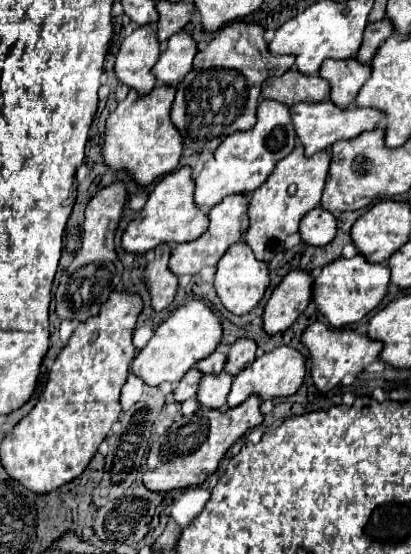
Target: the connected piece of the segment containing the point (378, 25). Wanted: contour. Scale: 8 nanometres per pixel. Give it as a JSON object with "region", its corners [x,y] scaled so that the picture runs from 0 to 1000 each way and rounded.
{"region":[[[932,32],[922,40],[908,40],[898,43],[898,51],[888,54],[888,79],[878,79],[878,94],[869,97],[869,108],[878,112],[903,112],[917,87],[961,58],[951,36]]]}

